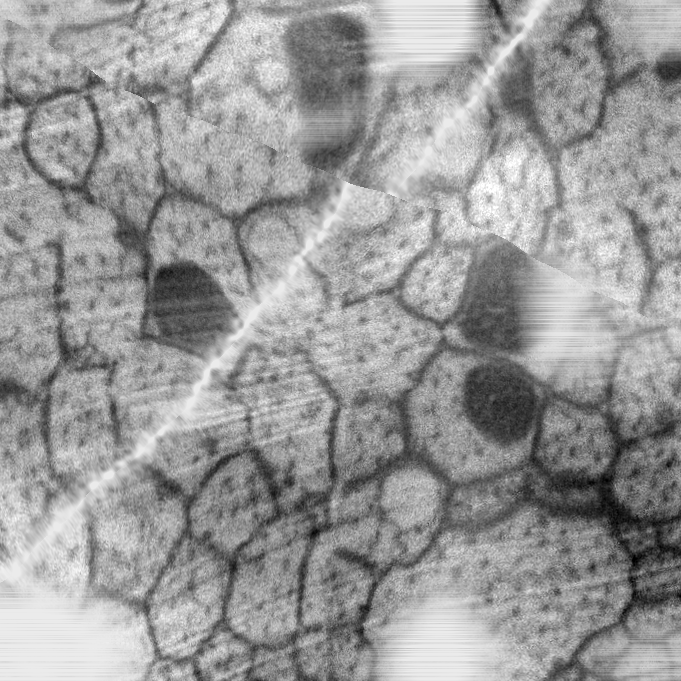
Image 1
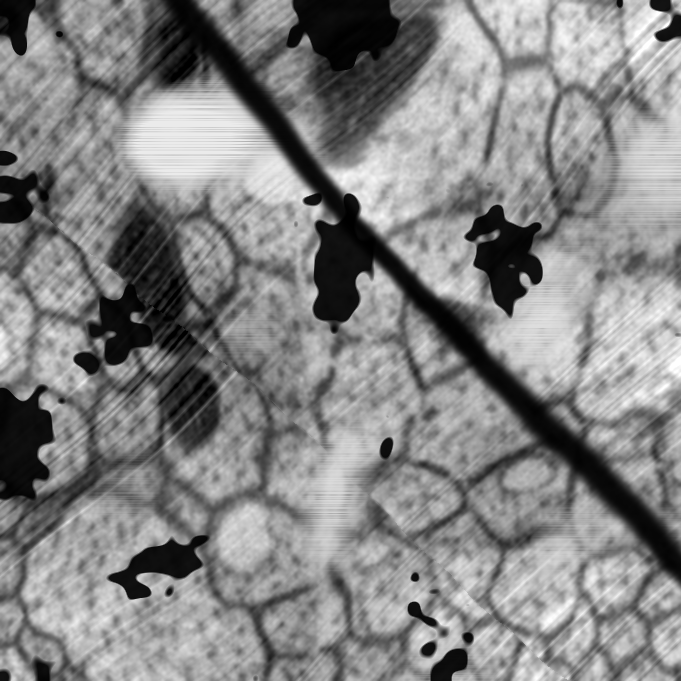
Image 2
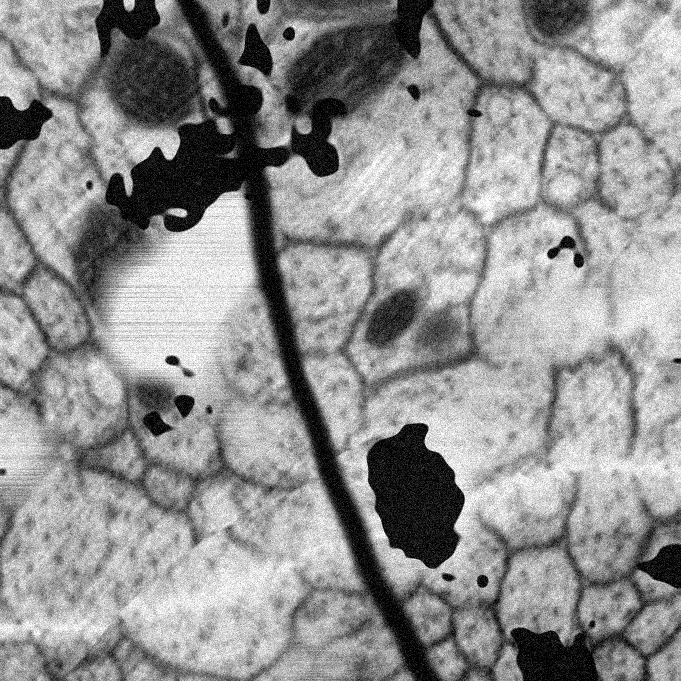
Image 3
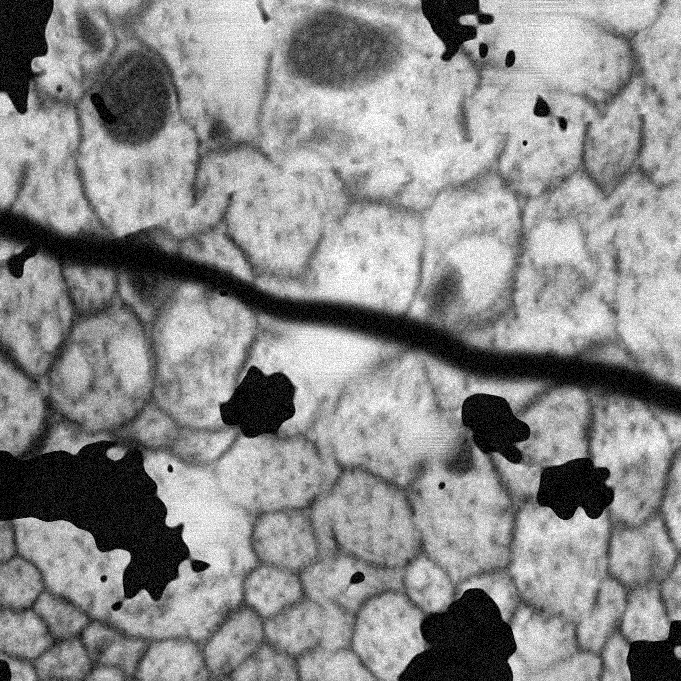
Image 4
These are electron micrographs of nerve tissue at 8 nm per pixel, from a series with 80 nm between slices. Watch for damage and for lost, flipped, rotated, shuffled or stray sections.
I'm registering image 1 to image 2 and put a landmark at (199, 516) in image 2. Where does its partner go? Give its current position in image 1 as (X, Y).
(467, 483)

